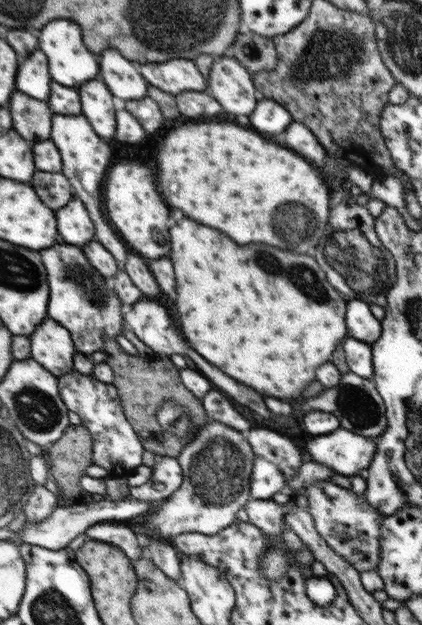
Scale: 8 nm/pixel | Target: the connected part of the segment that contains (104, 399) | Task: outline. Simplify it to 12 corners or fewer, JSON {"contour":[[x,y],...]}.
{"contour":[[77,370],[60,378],[65,406],[95,439],[97,466],[127,478],[143,446],[117,389]]}

